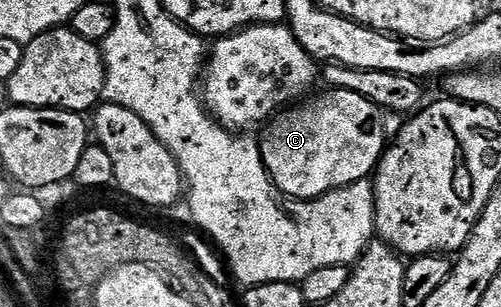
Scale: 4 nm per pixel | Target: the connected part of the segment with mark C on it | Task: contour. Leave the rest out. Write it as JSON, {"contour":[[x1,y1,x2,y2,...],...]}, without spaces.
{"contour":[[339,88,326,90,323,96,316,97,311,104,305,104,298,102,279,111,276,118,261,129,262,161,274,185,286,196,293,196,296,200,315,200,317,196,367,179,377,169,378,161,388,147,386,124,382,121,383,109,377,108,360,94]]}

